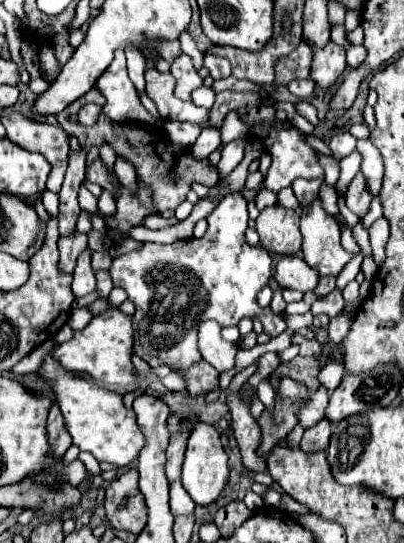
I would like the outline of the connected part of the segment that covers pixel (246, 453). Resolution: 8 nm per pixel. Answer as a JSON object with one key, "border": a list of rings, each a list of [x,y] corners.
{"border":[[[237,392],[227,394],[227,406],[231,411],[232,434],[237,440],[243,465],[255,472],[265,472],[267,456],[255,456],[255,450],[261,441],[261,429],[250,414],[249,408],[239,400]]]}

